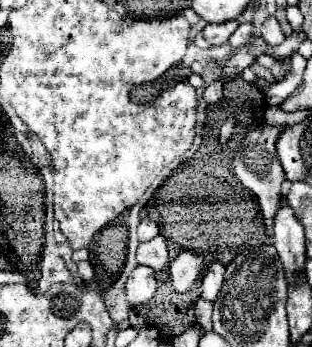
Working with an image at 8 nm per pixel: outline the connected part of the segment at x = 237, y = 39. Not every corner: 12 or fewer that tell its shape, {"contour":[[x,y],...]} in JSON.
{"contour":[[252,23],[242,25],[230,35],[232,49],[240,49],[254,37]]}

